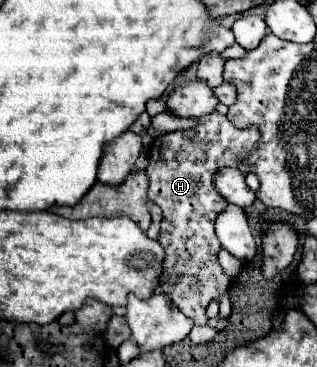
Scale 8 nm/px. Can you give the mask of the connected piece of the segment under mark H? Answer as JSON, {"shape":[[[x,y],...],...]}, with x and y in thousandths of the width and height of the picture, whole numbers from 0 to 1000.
{"shape":[[[669,305],[631,322],[631,338],[599,354],[555,354],[511,365],[473,398],[467,480],[467,540],[511,567],[511,621],[498,659],[517,670],[517,714],[505,785],[536,817],[580,850],[612,883],[656,883],[650,839],[662,823],[688,823],[713,796],[726,757],[688,719],[694,659],[675,638],[675,599],[707,567],[707,540],[678,515],[675,474],[707,452],[751,452],[820,376],[808,349],[751,354],[713,316]]]}

